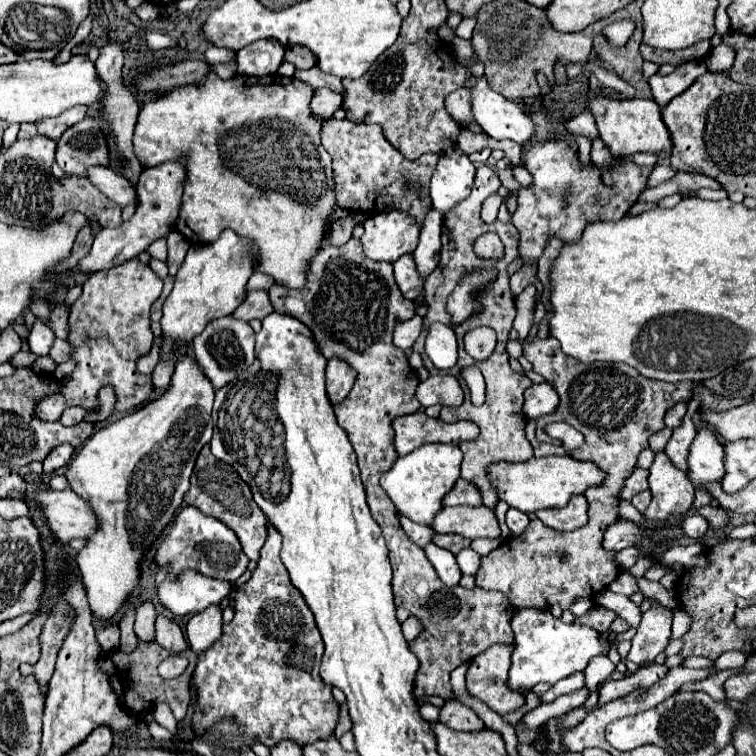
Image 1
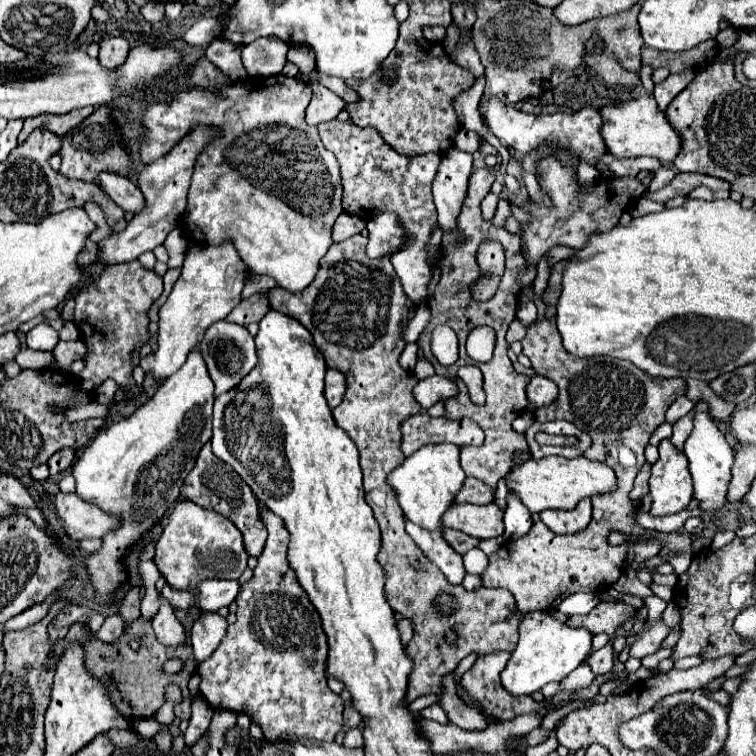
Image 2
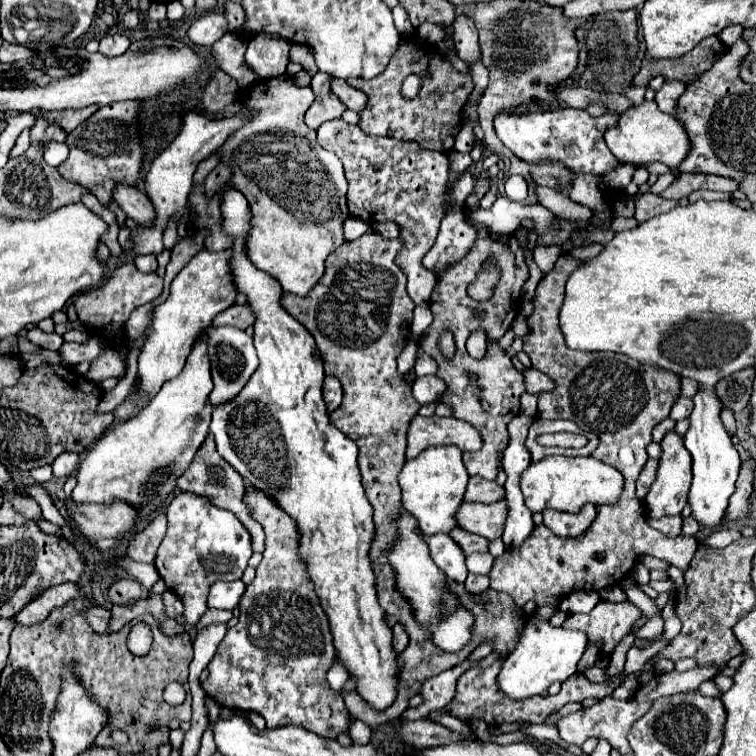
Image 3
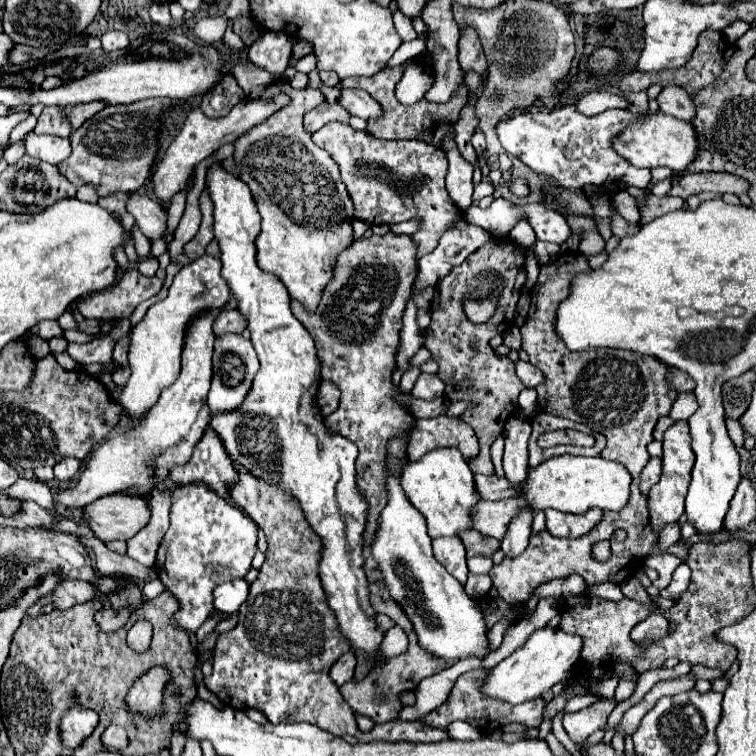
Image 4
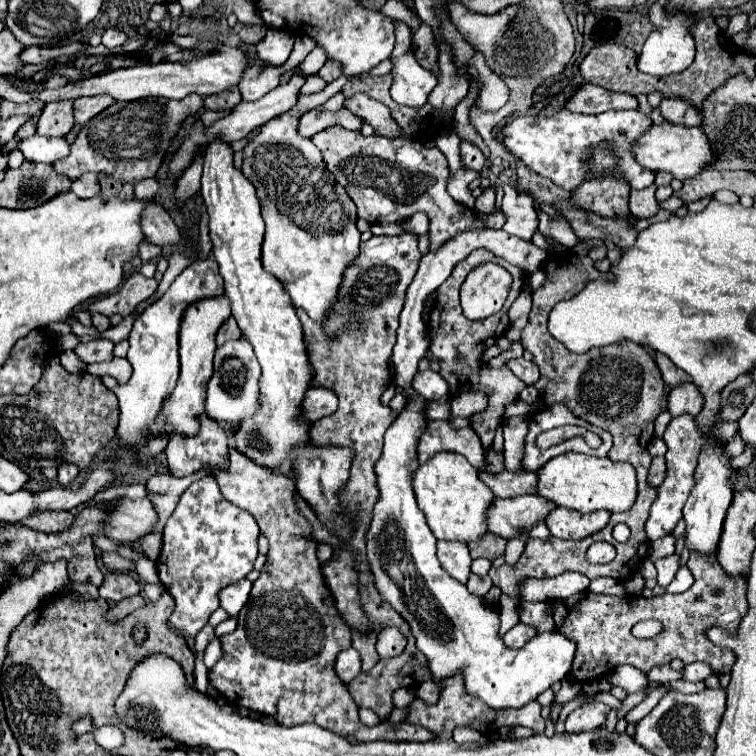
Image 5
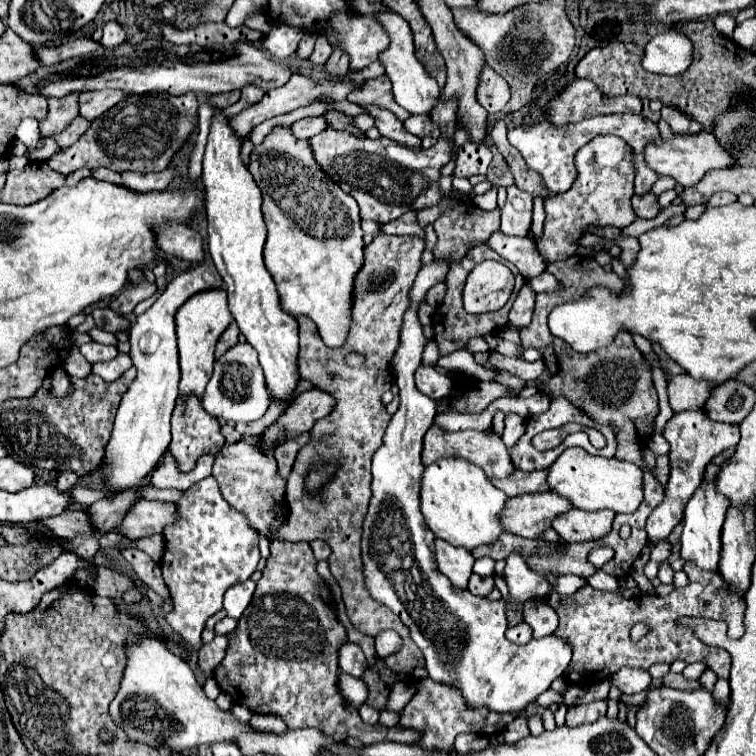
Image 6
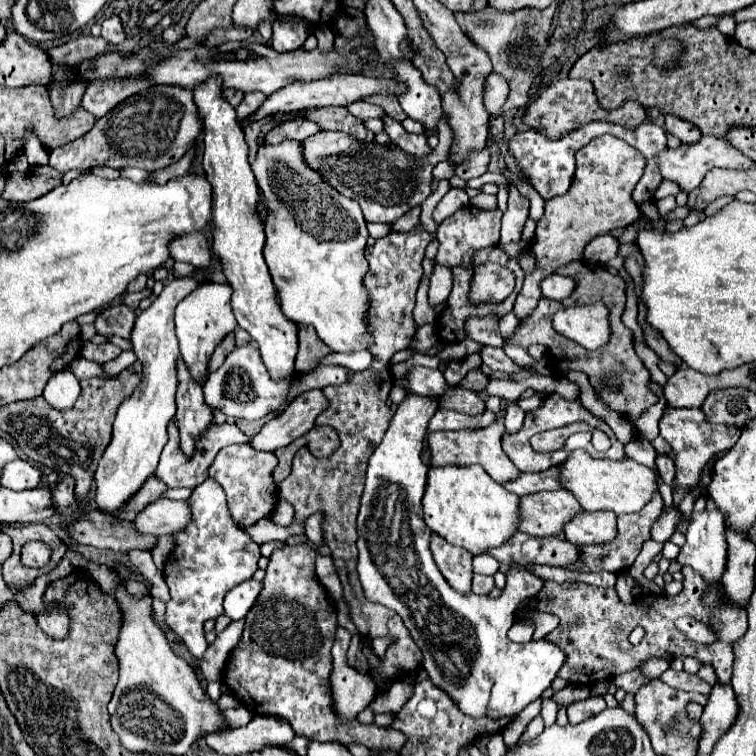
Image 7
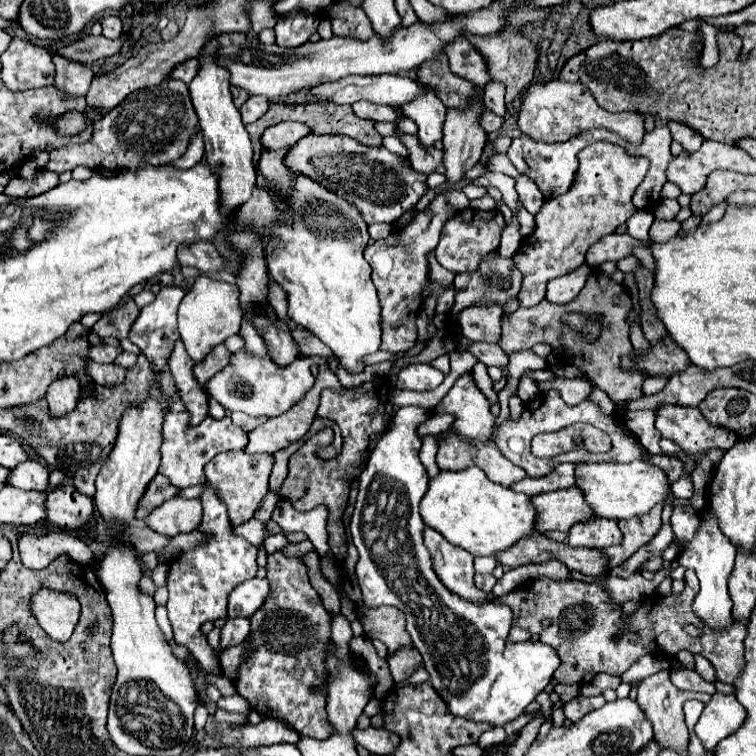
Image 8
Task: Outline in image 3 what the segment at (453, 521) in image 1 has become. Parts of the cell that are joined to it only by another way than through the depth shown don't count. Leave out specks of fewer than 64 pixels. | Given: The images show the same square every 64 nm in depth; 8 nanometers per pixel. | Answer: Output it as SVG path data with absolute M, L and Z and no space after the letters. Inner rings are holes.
M506 500L494 502L494 504L480 504L480 502L470 502L462 504L458 518L460 518L460 528L480 534L488 540L496 540L504 532L508 516L508 504Z

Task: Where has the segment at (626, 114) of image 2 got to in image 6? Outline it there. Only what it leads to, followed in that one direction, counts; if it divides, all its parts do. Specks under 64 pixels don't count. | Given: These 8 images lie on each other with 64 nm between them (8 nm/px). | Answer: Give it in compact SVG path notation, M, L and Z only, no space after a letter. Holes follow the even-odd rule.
M700 132L696 136L674 136L674 140L670 142L658 140L656 144L650 144L646 148L646 160L654 172L658 172L660 176L672 176L684 188L696 186L712 168L732 168L736 164L736 160L728 152L724 152L724 148L720 148L716 136L708 132Z

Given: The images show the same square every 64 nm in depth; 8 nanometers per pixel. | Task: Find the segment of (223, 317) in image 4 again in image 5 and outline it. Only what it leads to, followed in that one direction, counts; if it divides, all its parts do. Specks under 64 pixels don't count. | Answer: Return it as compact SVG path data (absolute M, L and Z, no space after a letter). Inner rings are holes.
M228 318L228 322L222 324L220 334L216 336L216 344L222 346L222 344L226 344L228 340L236 340L236 338L240 338L240 336L242 336L242 334L240 334L240 328L238 328L236 320L234 320L234 318Z

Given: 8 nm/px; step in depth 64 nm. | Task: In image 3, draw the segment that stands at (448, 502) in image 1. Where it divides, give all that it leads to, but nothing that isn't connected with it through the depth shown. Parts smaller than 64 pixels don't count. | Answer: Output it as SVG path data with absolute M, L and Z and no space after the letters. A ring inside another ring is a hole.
M472 476L468 482L468 492L466 492L466 502L484 502L492 504L498 502L506 496L506 488L500 486L496 480L486 480L482 476Z

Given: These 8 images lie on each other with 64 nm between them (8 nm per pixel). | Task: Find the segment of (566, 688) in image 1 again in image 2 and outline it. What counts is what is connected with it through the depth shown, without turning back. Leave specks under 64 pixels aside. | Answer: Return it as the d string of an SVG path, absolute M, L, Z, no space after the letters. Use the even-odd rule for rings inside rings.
M582 664L560 682L560 690L562 688L584 688L584 686L590 686L594 680L596 680L596 674L590 670L590 666Z

